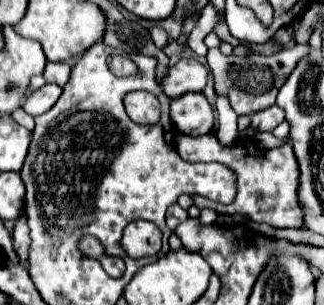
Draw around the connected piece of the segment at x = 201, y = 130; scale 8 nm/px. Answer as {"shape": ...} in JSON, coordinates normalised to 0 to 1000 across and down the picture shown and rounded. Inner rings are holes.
{"shape":[[[574,302],[525,341],[525,393],[562,439],[605,446],[654,433],[660,367],[623,302]]]}

